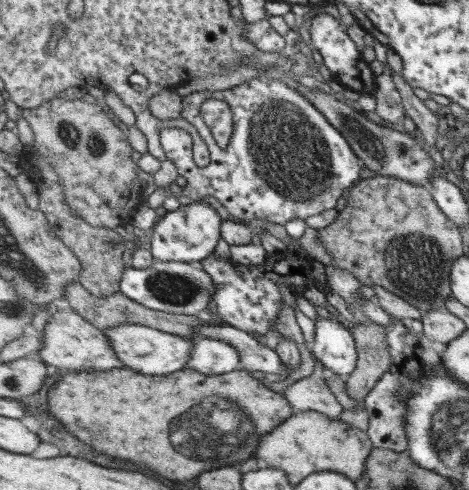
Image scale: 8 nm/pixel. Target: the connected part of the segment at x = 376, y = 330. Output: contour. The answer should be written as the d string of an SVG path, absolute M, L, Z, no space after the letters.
M376 323L370 325L354 324L351 326L356 339L359 354L358 366L346 381L346 390L356 401L357 408L364 408L366 397L381 381L383 375L392 366L392 353L386 327Z

